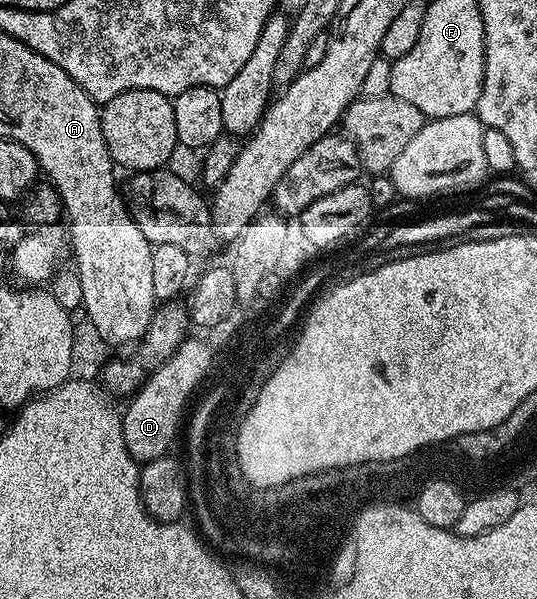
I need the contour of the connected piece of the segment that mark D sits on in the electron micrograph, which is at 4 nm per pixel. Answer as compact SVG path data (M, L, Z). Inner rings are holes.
M187 337L182 340L182 344L172 352L169 357L162 363L157 364L147 374L143 384L129 396L130 403L121 412L122 416L122 436L124 437L124 445L128 449L130 456L134 458L134 462L141 465L152 461L153 459L163 458L167 454L166 451L174 443L174 438L179 438L180 428L183 426L184 418L182 414L186 411L186 406L190 403L190 398L194 395L194 390L202 383L202 378L210 371L210 366L214 363L214 351L202 339L193 339Z

